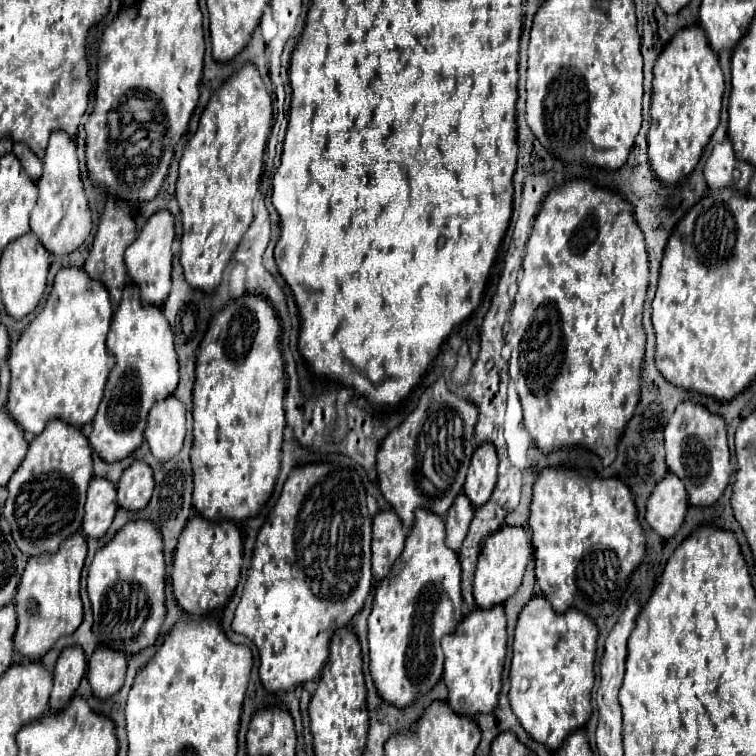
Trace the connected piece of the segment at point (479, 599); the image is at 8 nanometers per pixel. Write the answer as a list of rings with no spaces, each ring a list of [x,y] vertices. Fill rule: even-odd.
[[[504,525],[498,531],[494,531],[492,535],[488,535],[488,539],[484,541],[482,551],[478,555],[478,565],[476,565],[476,573],[474,573],[474,589],[472,589],[476,605],[480,609],[502,605],[504,599],[508,599],[510,595],[516,593],[516,587],[520,587],[520,583],[522,583],[522,575],[528,565],[530,553],[532,553],[530,535],[524,527]]]

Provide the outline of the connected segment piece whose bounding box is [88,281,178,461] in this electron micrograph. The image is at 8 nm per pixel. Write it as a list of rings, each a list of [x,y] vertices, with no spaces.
[[[134,281],[124,285],[122,301],[114,313],[106,347],[116,357],[116,365],[108,377],[104,399],[92,421],[94,431],[88,441],[104,461],[120,461],[140,447],[146,415],[152,403],[164,395],[172,395],[178,385],[174,335],[170,325],[158,305],[144,307],[140,289]]]

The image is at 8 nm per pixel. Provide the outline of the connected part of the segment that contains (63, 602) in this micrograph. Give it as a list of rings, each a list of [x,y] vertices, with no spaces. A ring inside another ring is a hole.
[[[74,533],[60,545],[54,555],[30,557],[16,591],[14,607],[18,615],[18,629],[14,633],[14,647],[20,655],[38,661],[60,637],[72,635],[82,623],[80,601],[80,571],[86,559],[86,535]]]

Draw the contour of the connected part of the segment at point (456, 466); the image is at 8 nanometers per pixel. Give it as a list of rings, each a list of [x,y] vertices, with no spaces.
[[[440,375],[434,385],[424,389],[416,409],[382,439],[376,457],[378,485],[406,529],[412,527],[414,509],[422,507],[446,515],[462,491],[470,457],[478,447],[474,441],[476,421],[478,409],[474,401],[452,393],[444,375]]]

